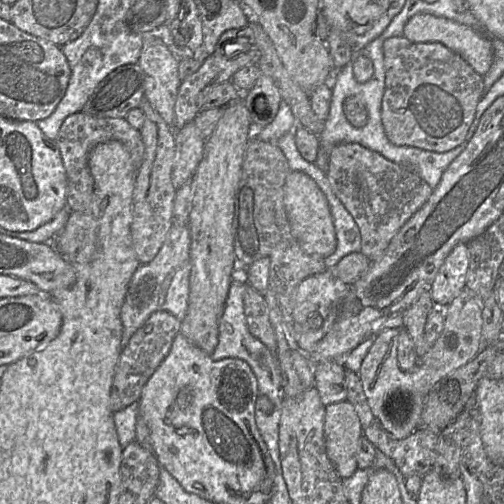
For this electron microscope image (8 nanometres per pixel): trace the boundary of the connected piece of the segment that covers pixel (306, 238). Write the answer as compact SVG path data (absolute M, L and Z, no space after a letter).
M290 171L284 192L291 231L301 248L309 255L319 255L322 258L330 256L336 249L336 233L327 198L317 183L303 172Z

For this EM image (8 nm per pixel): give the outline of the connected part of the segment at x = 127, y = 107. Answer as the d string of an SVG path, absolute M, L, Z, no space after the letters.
M139 64L110 73L89 97L81 112L96 118L125 118L145 96L145 75Z

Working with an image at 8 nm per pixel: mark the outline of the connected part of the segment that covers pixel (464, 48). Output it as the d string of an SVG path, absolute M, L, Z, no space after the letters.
M418 13L412 16L403 28L403 36L411 42L440 43L458 54L482 77L489 71L493 61L492 40L473 28L443 17Z

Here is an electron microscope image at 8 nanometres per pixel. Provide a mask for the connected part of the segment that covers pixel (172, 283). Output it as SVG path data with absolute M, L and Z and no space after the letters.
M173 224L164 245L157 256L148 264L142 264L133 274L121 308L123 327L122 348L133 334L157 311L167 311L181 322L189 308L190 297L190 256L191 236L188 225Z

